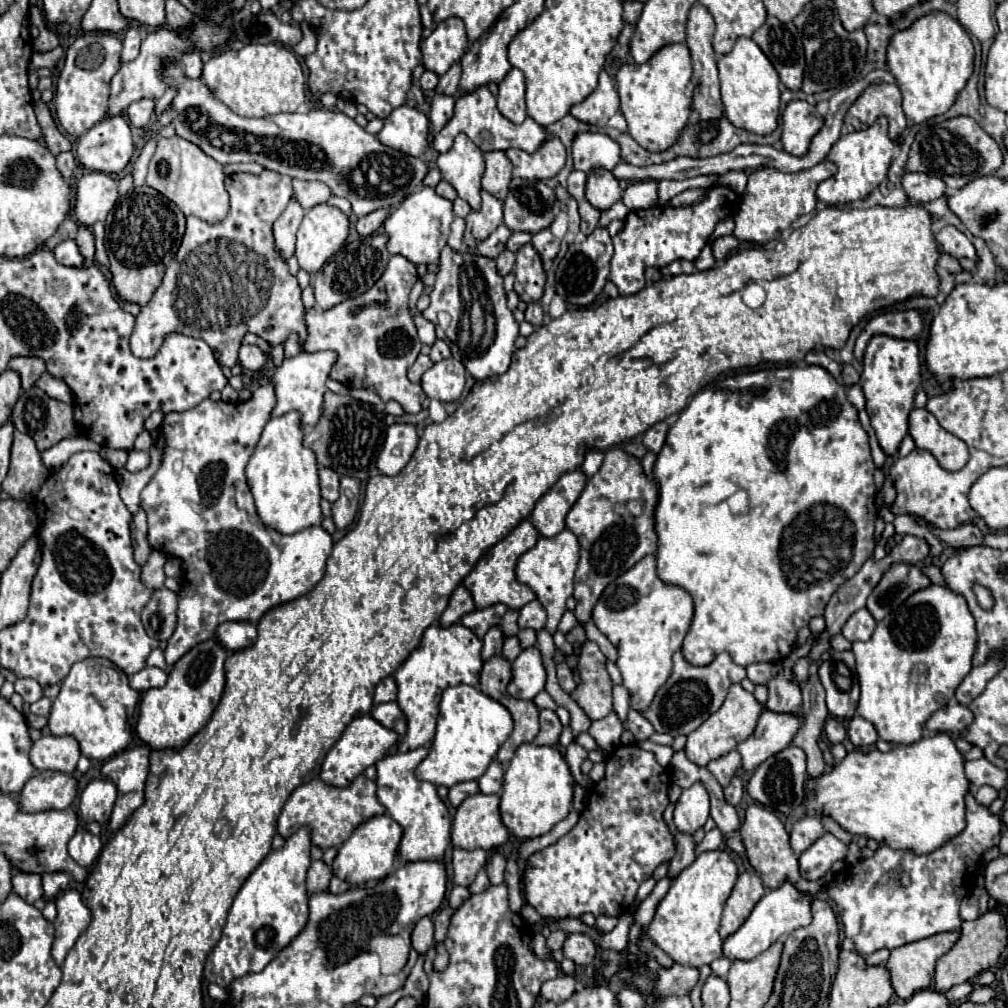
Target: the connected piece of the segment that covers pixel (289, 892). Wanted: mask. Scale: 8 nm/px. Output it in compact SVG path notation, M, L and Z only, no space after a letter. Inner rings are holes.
M307 828L297 830L279 850L273 850L265 860L251 872L241 890L237 892L231 910L227 914L227 924L223 936L207 956L205 978L217 986L229 986L235 978L251 972L261 972L275 954L299 934L303 922L307 922L307 890L305 874L311 864L311 834Z

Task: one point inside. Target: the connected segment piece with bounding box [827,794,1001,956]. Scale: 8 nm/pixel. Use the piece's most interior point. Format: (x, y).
(895, 897)

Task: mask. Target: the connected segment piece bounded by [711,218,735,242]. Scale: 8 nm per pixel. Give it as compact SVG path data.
M725 218L723 222L719 222L719 224L717 224L715 232L711 234L711 242L715 242L715 240L717 240L717 238L721 238L721 236L733 234L733 228L735 228L735 224L733 224L733 218Z

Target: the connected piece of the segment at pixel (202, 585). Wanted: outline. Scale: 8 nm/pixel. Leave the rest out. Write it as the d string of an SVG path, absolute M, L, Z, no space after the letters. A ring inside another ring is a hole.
M265 384L255 388L247 402L227 404L223 400L213 402L205 398L199 406L195 406L195 410L167 414L161 422L161 436L165 438L163 460L153 480L143 490L141 508L145 510L149 522L149 544L163 554L181 558L185 566L187 594L179 594L179 622L165 650L169 668L173 668L175 662L193 646L213 638L213 632L219 624L257 624L271 608L307 594L325 574L325 562L331 554L333 540L321 526L311 526L293 536L283 536L265 526L255 512L245 478L245 466L261 438L265 424L271 418L273 408L275 392L271 390L271 384Z

